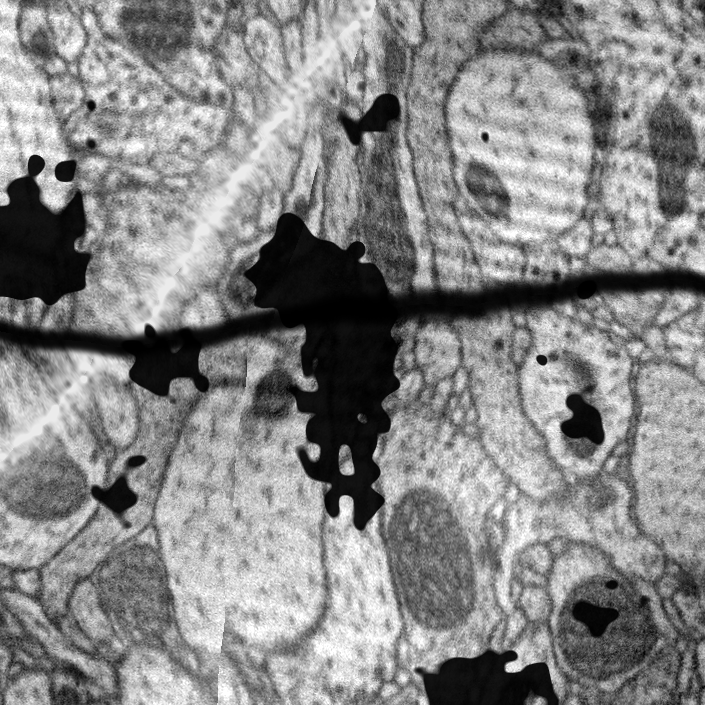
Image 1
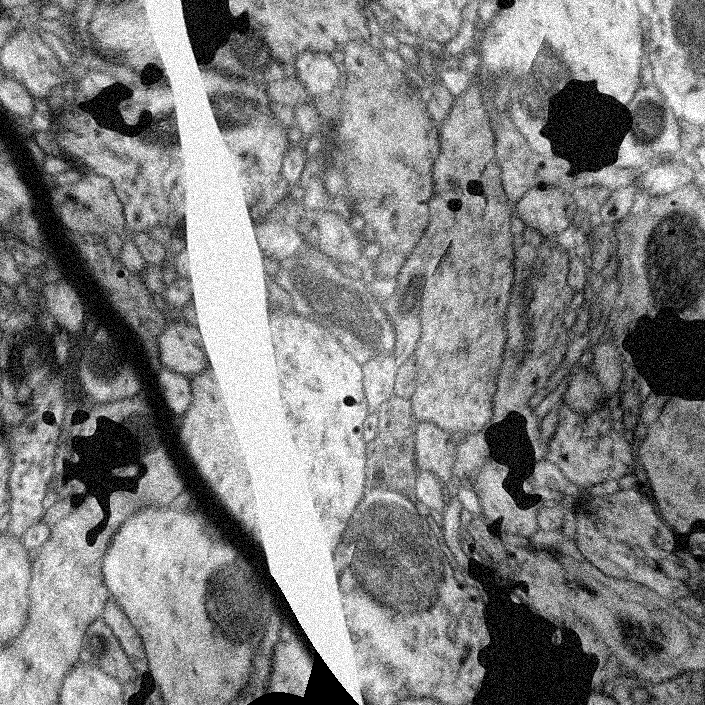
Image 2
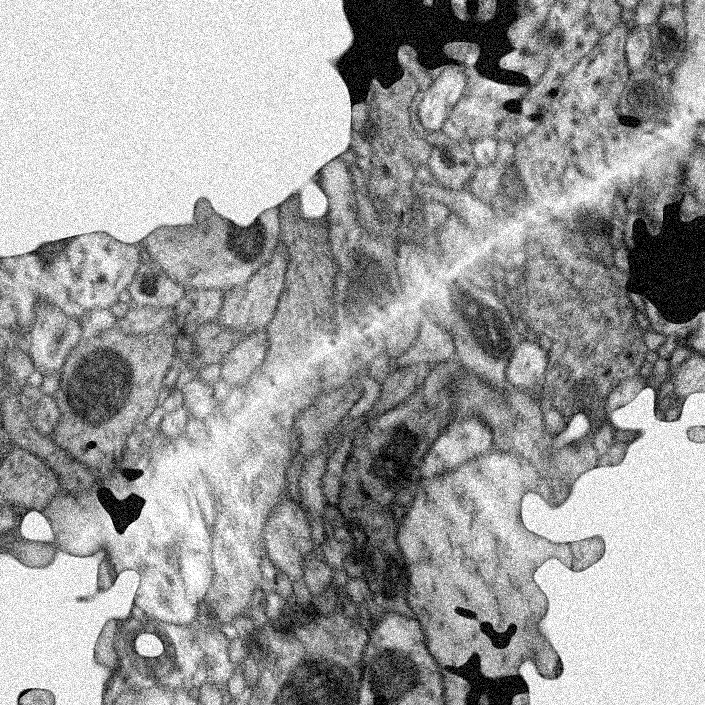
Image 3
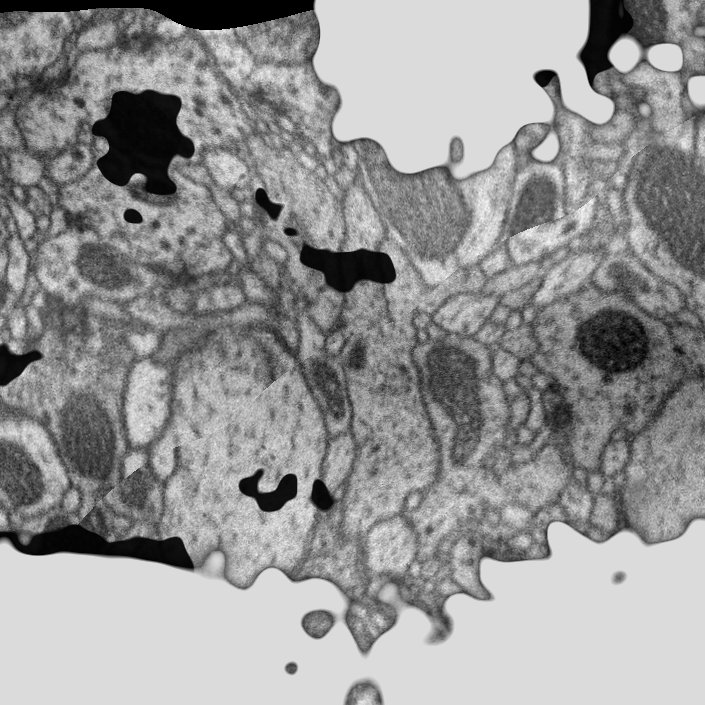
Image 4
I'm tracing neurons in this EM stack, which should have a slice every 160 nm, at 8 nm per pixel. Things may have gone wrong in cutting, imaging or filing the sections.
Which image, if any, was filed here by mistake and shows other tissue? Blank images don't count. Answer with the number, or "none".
none

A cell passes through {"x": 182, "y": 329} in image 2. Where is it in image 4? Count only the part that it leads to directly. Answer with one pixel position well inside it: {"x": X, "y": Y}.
{"x": 146, "y": 409}

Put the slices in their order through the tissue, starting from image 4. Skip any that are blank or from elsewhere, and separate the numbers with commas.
4, 2, 3, 1

